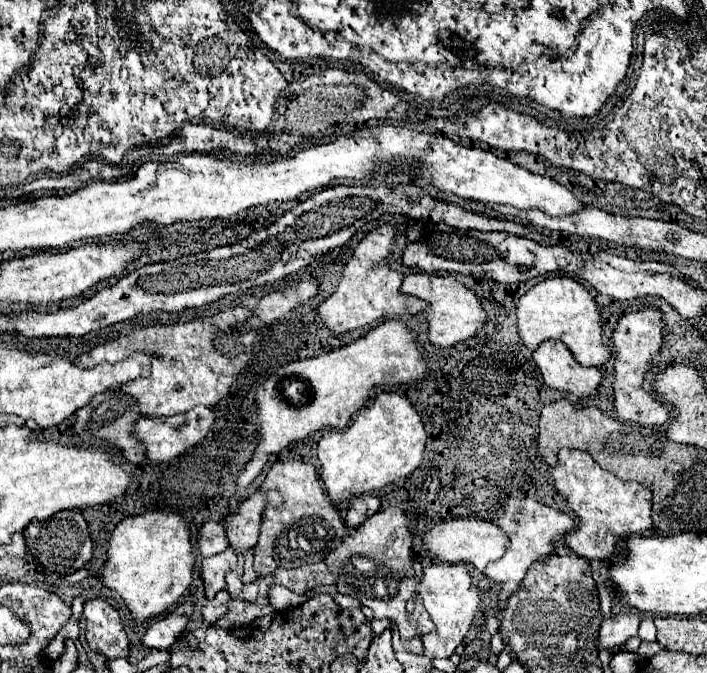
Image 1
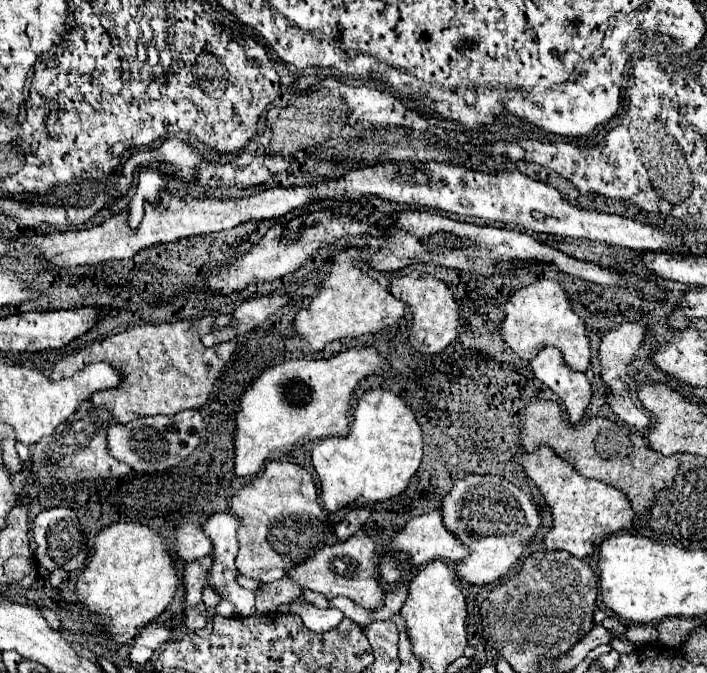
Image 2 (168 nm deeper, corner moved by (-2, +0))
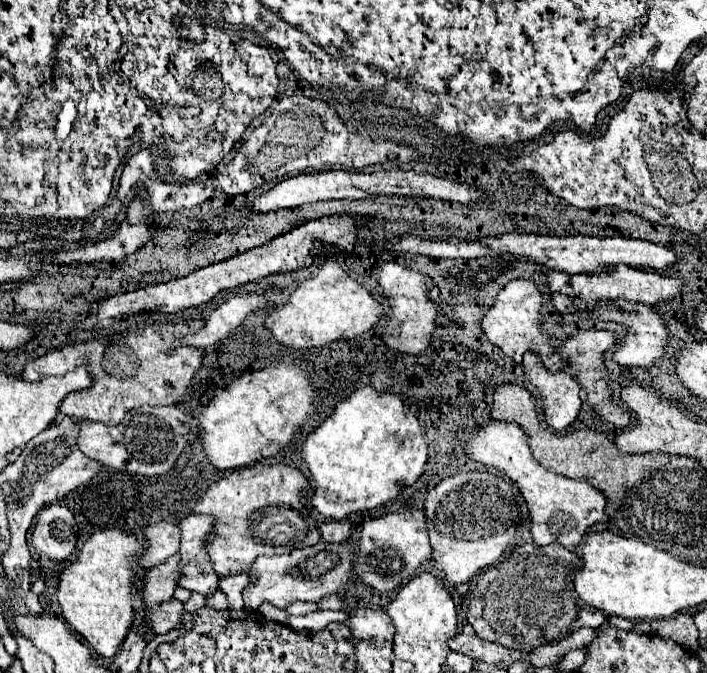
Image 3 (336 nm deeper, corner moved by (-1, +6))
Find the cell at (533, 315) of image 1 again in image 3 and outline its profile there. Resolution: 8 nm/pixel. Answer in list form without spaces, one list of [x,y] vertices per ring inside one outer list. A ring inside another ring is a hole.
[[[511,280],[495,298],[493,306],[481,320],[481,330],[485,338],[497,346],[503,354],[513,358],[513,362],[521,364],[521,358],[525,352],[533,352],[541,358],[543,366],[549,372],[557,372],[565,366],[565,362],[555,354],[555,348],[549,346],[549,336],[545,336],[539,328],[539,316],[541,316],[541,292],[537,286],[529,280]]]

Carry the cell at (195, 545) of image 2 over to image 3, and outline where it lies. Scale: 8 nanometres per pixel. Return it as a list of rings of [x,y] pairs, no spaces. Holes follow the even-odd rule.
[[[159,522],[153,526],[147,526],[143,530],[145,536],[145,552],[137,556],[137,564],[141,568],[149,568],[155,564],[161,564],[169,556],[177,554],[179,550],[179,530],[175,522]]]

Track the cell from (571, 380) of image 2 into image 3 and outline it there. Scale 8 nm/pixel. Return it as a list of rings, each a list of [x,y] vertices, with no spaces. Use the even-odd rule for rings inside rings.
[[[535,354],[523,356],[523,370],[529,382],[539,390],[543,402],[543,416],[549,428],[561,432],[575,422],[581,410],[581,388],[575,378],[567,372],[549,372],[541,366],[541,360]]]

